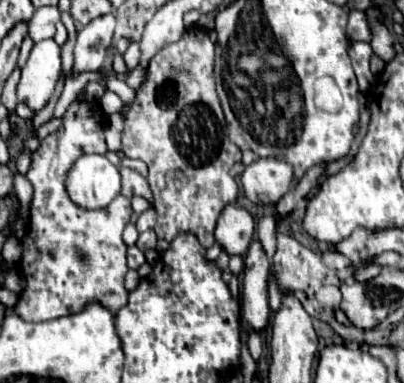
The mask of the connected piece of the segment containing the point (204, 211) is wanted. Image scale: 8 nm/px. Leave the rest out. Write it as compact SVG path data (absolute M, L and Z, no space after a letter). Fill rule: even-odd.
M189 27L187 33L171 45L165 45L149 63L147 81L139 87L137 97L131 105L129 115L125 117L123 127L123 153L131 159L141 159L149 167L149 187L155 195L157 225L155 233L159 239L173 241L179 233L193 233L203 247L211 245L215 221L221 209L237 199L237 183L229 175L229 169L235 161L241 159L241 151L227 137L225 117L215 93L213 79L213 55L215 45L207 33L199 27Z

